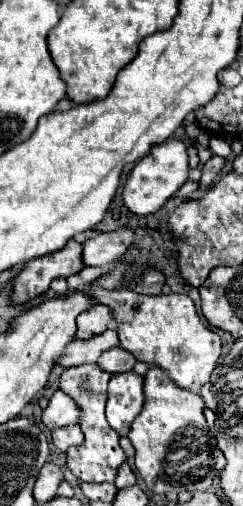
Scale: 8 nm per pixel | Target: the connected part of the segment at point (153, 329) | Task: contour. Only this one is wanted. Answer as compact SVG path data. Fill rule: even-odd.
M110 264L103 268L84 267L80 274L66 278L68 288L88 292L94 296L97 304L106 304L114 310L120 346L132 352L136 360L164 368L174 380L174 384L180 388L200 390L210 380L210 374L216 368L216 362L222 354L222 338L200 320L190 296L174 294L174 292L150 296L150 294L132 292L130 288L113 291L92 290L91 283L96 280L96 276L106 274L110 268Z

